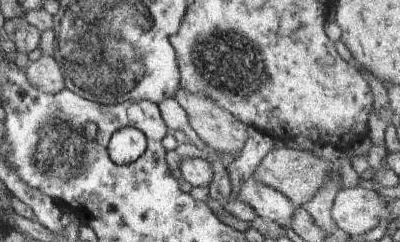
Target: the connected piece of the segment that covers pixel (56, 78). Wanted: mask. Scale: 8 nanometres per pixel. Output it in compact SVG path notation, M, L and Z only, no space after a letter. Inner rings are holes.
M42 54L39 60L29 62L25 75L28 82L43 93L56 94L66 88L62 67L55 57Z

